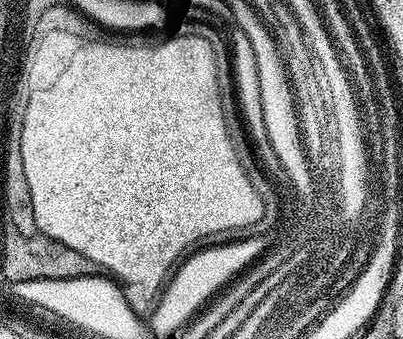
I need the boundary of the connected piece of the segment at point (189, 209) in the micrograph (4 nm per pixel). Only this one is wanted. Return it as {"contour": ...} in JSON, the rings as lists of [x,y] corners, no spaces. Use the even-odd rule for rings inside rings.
{"contour":[[[53,35],[47,37],[40,49],[33,53],[32,58],[23,62],[28,98],[25,103],[25,121],[22,123],[21,153],[26,183],[30,183],[34,219],[41,231],[50,235],[50,239],[66,243],[66,247],[74,247],[74,251],[82,251],[86,259],[94,259],[101,270],[107,271],[123,286],[134,312],[138,315],[147,314],[161,296],[170,270],[196,245],[194,238],[200,237],[202,231],[206,234],[221,234],[231,231],[236,223],[247,227],[248,222],[260,219],[260,205],[263,202],[261,190],[255,189],[254,181],[246,179],[245,172],[239,168],[238,157],[234,155],[234,147],[230,147],[230,135],[226,135],[226,119],[222,119],[216,78],[217,54],[212,52],[206,39],[180,38],[175,35],[169,36],[167,41],[156,47],[130,47],[123,43],[107,45],[104,41],[92,39],[76,42],[72,37]]]}

